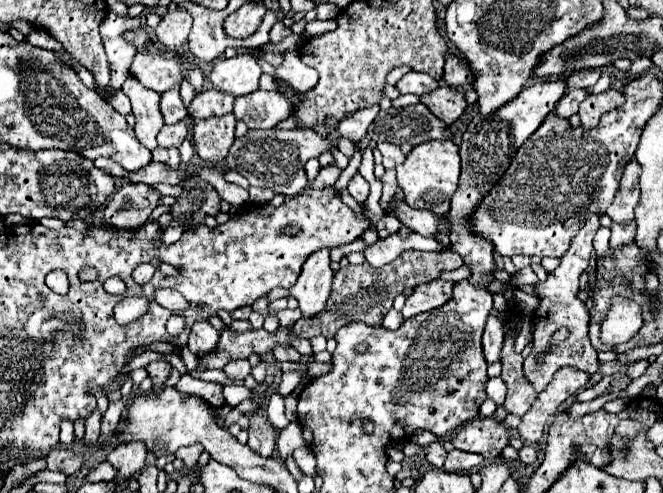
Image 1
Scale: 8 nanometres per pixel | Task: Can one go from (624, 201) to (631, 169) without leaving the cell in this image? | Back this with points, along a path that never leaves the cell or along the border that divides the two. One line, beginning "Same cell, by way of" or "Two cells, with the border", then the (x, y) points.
Same cell, by way of (625, 185)

